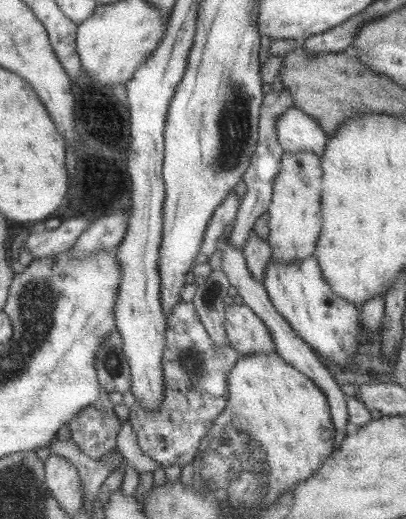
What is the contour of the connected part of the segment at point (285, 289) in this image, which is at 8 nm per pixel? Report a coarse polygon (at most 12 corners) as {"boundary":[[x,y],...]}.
{"boundary":[[314,255],[270,258],[262,285],[312,351],[346,366],[357,324],[381,326],[383,295],[359,307],[324,281]]}

